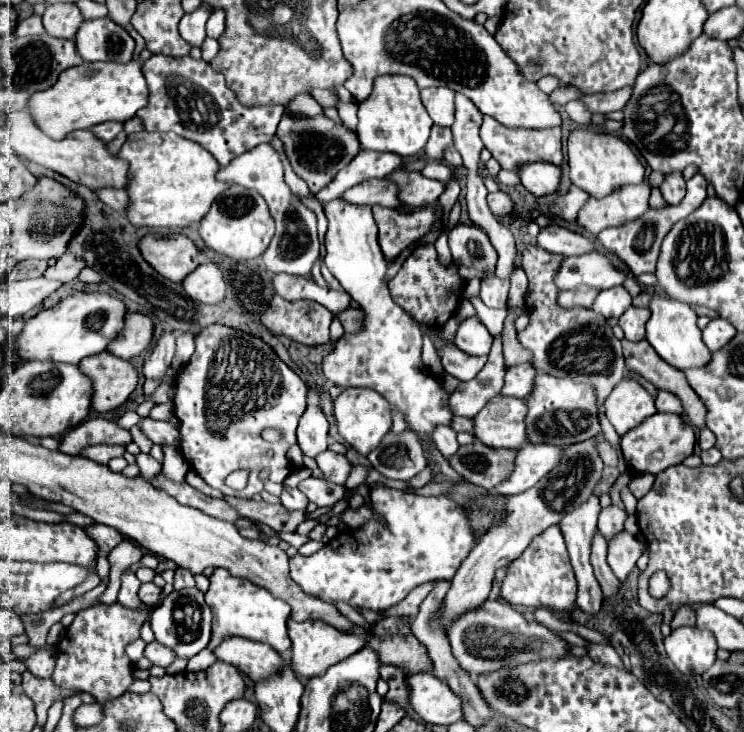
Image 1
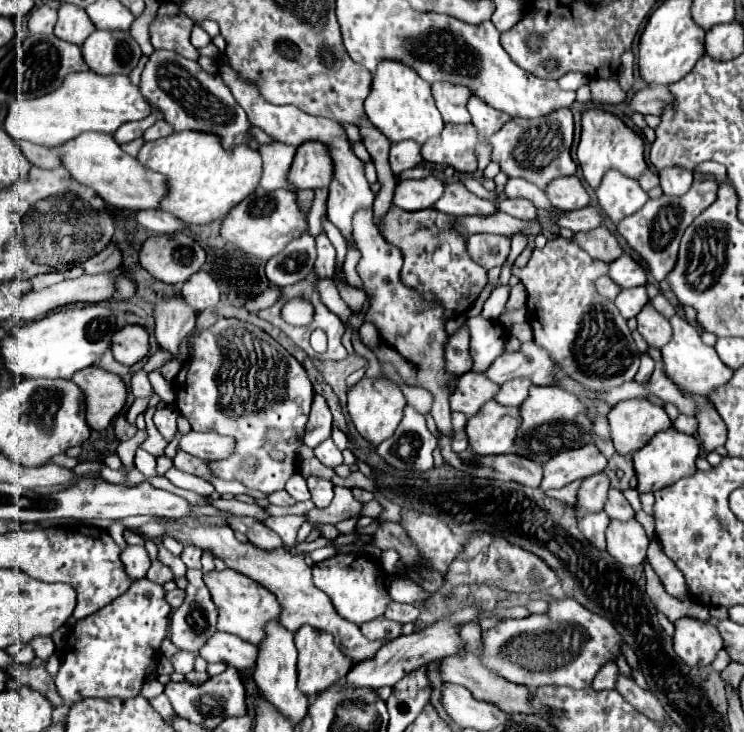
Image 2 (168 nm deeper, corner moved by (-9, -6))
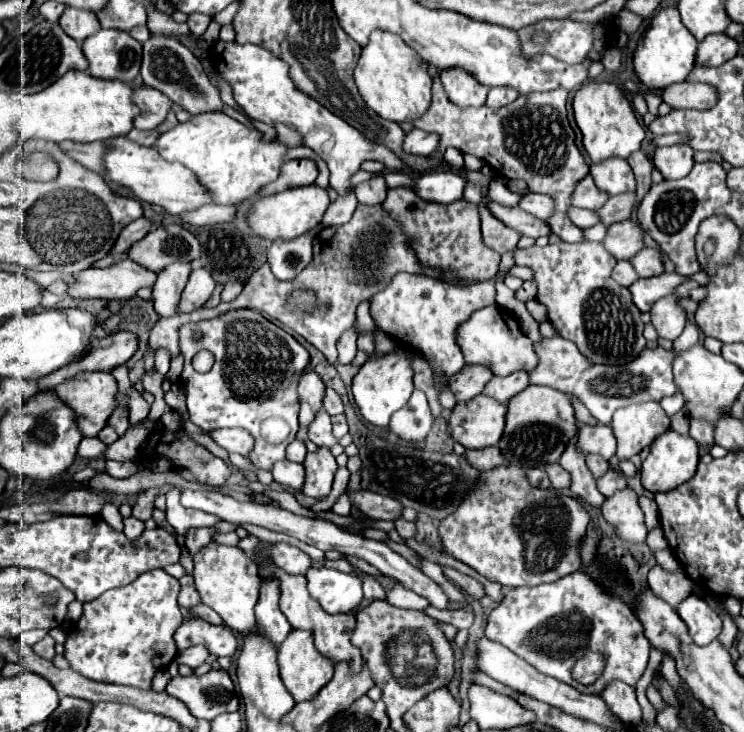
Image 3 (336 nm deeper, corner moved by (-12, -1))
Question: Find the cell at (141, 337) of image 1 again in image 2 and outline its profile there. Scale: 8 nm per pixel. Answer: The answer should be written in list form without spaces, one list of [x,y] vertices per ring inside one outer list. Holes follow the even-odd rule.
[[[125,326],[117,330],[111,344],[113,356],[119,364],[133,366],[149,354],[149,332],[145,326]]]

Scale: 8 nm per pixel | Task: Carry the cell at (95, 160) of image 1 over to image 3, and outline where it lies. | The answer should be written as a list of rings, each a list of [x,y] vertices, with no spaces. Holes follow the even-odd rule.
[[[126,137],[110,139],[108,145],[110,149],[106,151],[104,157],[106,179],[120,183],[128,191],[132,191],[132,195],[138,197],[140,201],[160,205],[170,215],[196,211],[198,207],[212,203],[212,195],[204,189],[204,185],[200,185],[200,181],[196,181],[196,173],[192,173],[188,167],[180,163],[164,161],[154,147],[142,147]]]

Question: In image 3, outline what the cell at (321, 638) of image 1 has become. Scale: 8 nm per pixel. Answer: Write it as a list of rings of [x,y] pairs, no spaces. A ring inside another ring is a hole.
[[[310,631],[288,633],[288,637],[284,639],[284,645],[280,645],[278,649],[278,665],[280,665],[280,677],[296,703],[308,701],[308,697],[314,697],[334,675],[332,661],[314,649],[314,639]]]

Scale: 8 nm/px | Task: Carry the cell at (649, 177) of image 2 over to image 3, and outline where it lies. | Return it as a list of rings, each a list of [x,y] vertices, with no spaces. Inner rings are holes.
[[[642,151],[634,153],[632,157],[628,157],[628,163],[630,163],[630,167],[632,167],[634,175],[636,175],[636,183],[638,183],[638,187],[636,187],[636,193],[638,193],[636,207],[638,207],[640,199],[642,199],[642,197],[644,197],[644,193],[650,189],[650,183],[652,183],[650,173],[652,173],[652,169],[654,169],[654,167],[652,167],[652,163],[648,161],[648,157],[646,157]]]

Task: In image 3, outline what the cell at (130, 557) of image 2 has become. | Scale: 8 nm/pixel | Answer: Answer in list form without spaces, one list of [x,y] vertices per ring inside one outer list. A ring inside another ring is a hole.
[[[124,517],[122,519],[122,523],[124,523],[124,533],[126,533],[126,537],[128,539],[138,539],[140,535],[142,535],[142,531],[144,531],[144,523],[140,521],[140,519],[136,519],[136,517]]]

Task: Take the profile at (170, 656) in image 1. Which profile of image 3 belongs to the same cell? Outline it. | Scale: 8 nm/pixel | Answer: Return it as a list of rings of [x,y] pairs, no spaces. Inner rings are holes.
[[[192,645],[192,647],[184,649],[184,651],[180,651],[176,655],[176,661],[184,663],[184,665],[188,665],[192,669],[196,669],[196,667],[200,667],[208,659],[208,655],[210,653],[208,653],[208,649],[204,645]]]

